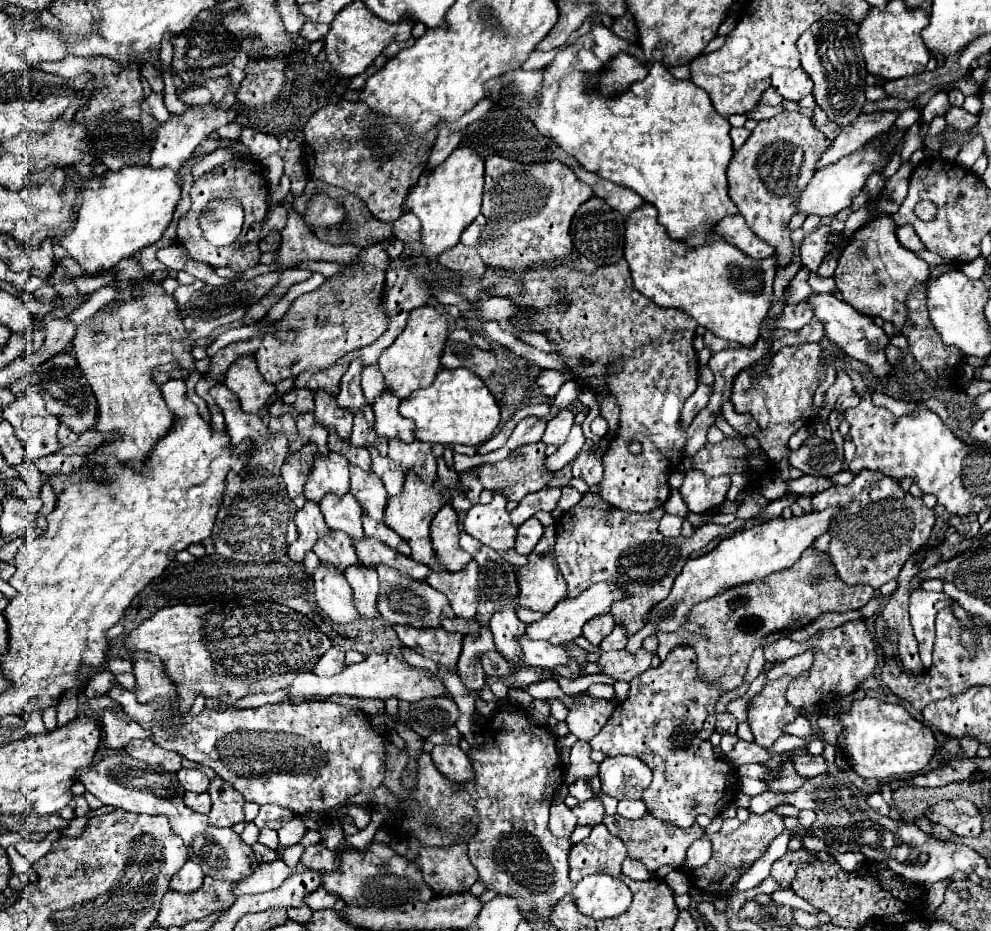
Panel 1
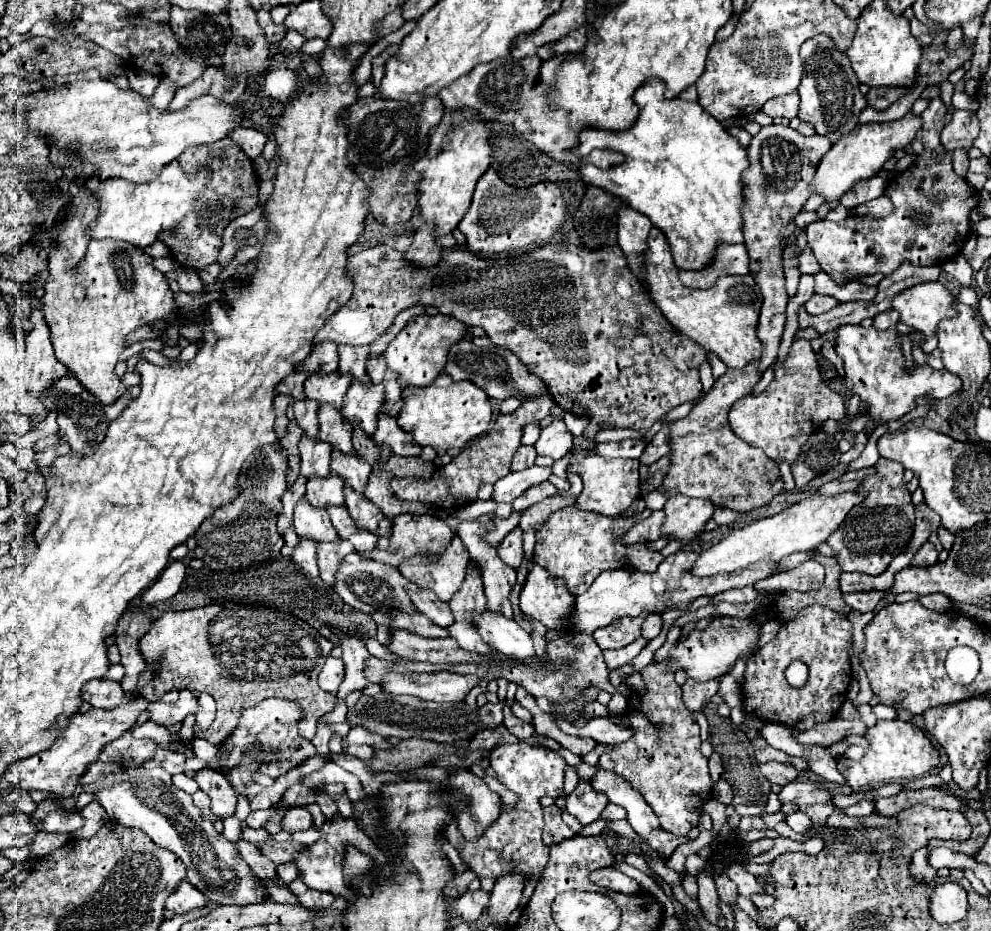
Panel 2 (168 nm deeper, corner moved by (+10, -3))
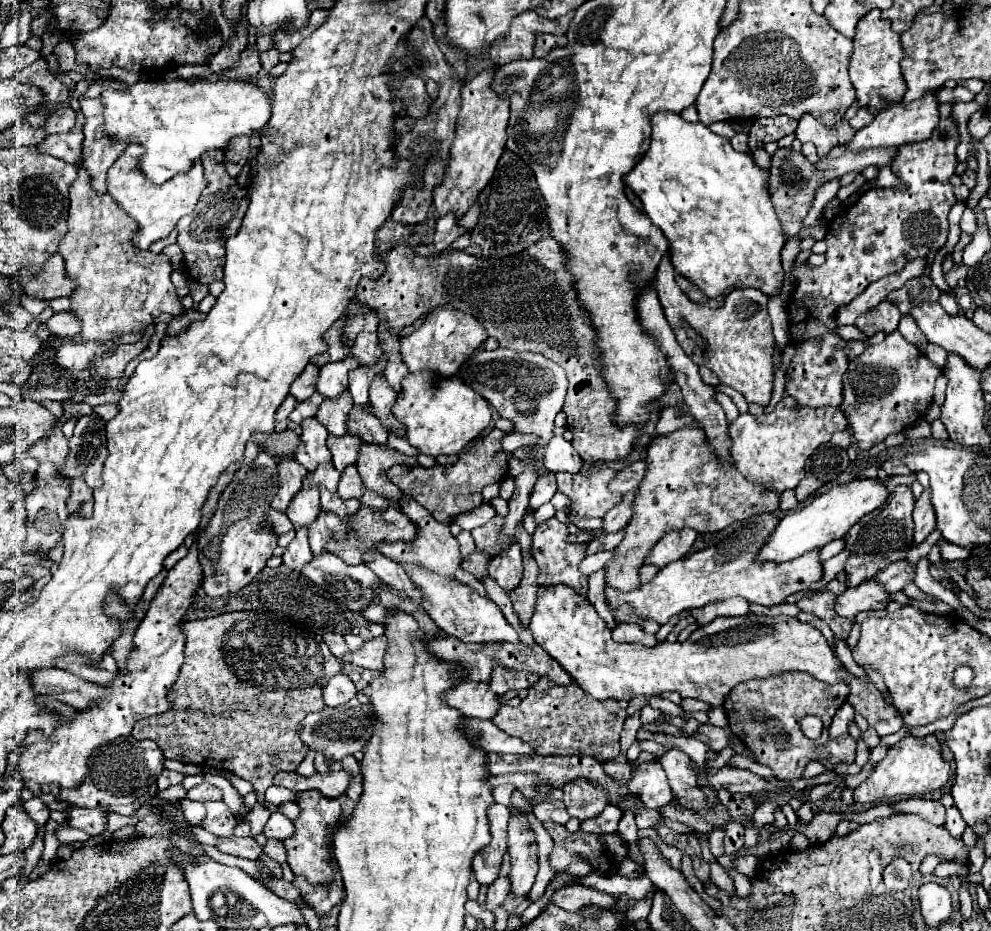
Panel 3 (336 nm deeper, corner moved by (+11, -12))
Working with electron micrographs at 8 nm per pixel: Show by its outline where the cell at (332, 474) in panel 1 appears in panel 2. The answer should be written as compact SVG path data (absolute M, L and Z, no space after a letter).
M303 435L299 441L299 455L301 455L301 475L329 475L329 461L331 461L331 445L319 441L317 437Z

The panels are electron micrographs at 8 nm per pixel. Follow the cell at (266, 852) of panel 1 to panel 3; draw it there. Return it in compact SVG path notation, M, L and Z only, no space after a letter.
M205 774L204 780L209 782L216 787L219 787L222 792L222 800L229 807L234 816L237 816L238 810L243 803L243 797L239 792L231 785L231 783L224 777L212 776Z

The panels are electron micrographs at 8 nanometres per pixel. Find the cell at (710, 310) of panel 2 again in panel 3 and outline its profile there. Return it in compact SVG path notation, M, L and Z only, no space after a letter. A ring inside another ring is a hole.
M664 254L660 260L654 288L664 308L664 314L676 334L676 340L684 348L684 352L698 366L708 366L714 374L718 374L722 384L728 384L734 390L742 392L748 402L766 406L772 394L772 380L774 380L774 368L772 368L774 336L766 310L768 296L756 288L742 288L742 290L732 290L722 308L714 310L706 304L696 304L674 282L674 270L668 254ZM682 322L686 322L692 330L696 330L700 338L706 342L706 348L702 352L698 352L696 342L686 336Z

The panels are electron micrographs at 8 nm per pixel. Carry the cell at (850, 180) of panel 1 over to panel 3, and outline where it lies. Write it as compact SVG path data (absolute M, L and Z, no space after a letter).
M926 94L926 98L920 98L918 102L912 102L910 106L904 106L902 102L898 102L898 106L888 106L886 110L880 110L874 122L860 128L854 134L854 138L846 142L844 146L856 152L866 150L866 148L900 148L904 144L928 140L936 126L938 126L938 102L934 94Z

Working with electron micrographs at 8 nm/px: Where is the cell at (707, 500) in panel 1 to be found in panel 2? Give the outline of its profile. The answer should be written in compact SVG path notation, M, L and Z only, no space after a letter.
M675 495L665 503L665 521L661 527L661 537L691 541L695 539L713 517L713 505L707 499L689 499Z

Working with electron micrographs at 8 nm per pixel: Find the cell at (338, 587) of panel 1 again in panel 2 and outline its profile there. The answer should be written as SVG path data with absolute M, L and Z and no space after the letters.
M307 537L299 539L299 545L295 547L293 551L293 561L297 565L301 565L311 577L319 577L319 567L317 567L317 561L315 561L315 541L307 541Z

